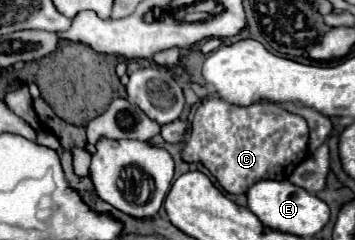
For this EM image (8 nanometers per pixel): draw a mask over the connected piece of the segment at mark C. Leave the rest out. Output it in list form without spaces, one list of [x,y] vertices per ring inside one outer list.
[[[210,98],[196,108],[192,130],[182,152],[182,158],[186,162],[200,160],[218,178],[220,186],[230,194],[244,194],[252,184],[260,180],[284,180],[300,162],[306,160],[306,156],[308,156],[308,124],[302,116],[288,112],[278,104],[254,104],[250,108],[232,106],[230,112],[230,104],[220,98]]]

